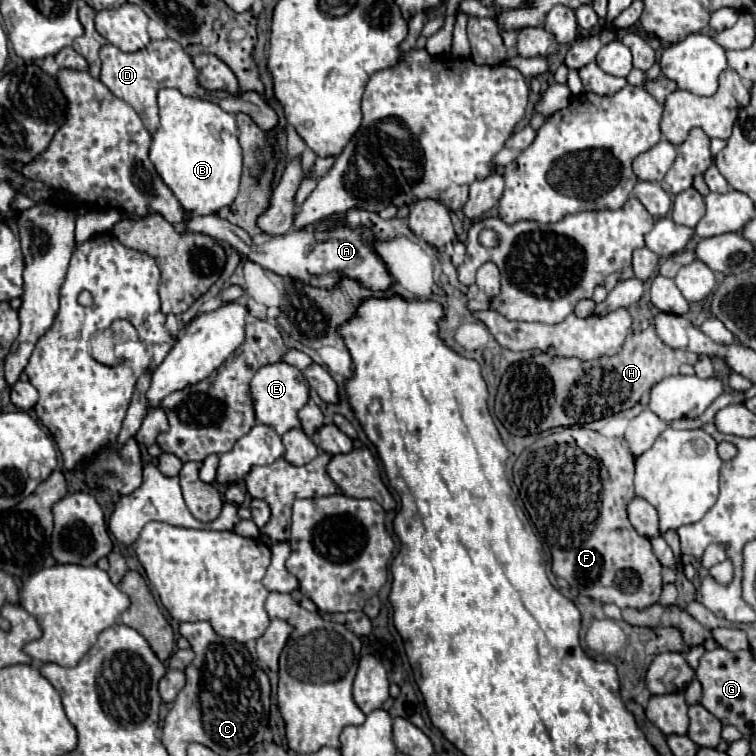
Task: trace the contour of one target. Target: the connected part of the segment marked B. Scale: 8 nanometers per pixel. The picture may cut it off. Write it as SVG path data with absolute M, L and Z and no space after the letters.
M162 88L158 92L160 128L150 146L150 160L158 176L172 188L184 210L216 214L234 202L242 172L242 150L238 144L238 126L234 116L218 104L200 98L182 96L178 90Z

